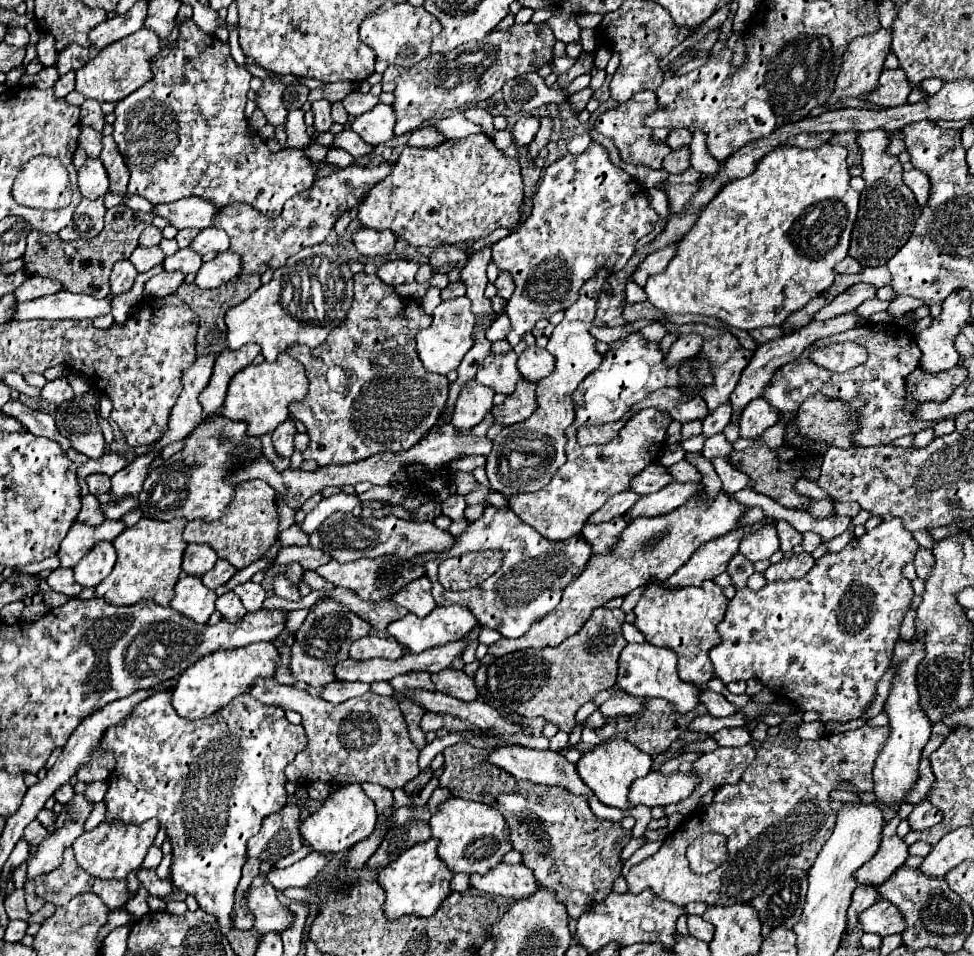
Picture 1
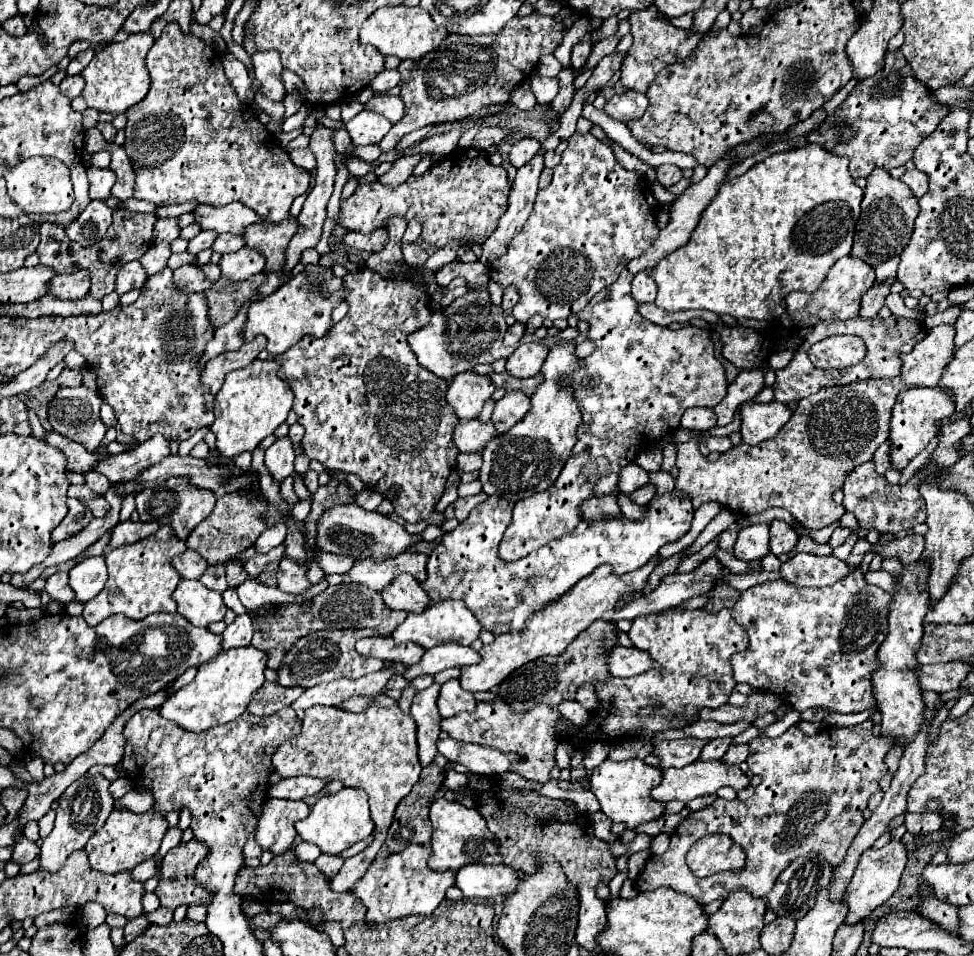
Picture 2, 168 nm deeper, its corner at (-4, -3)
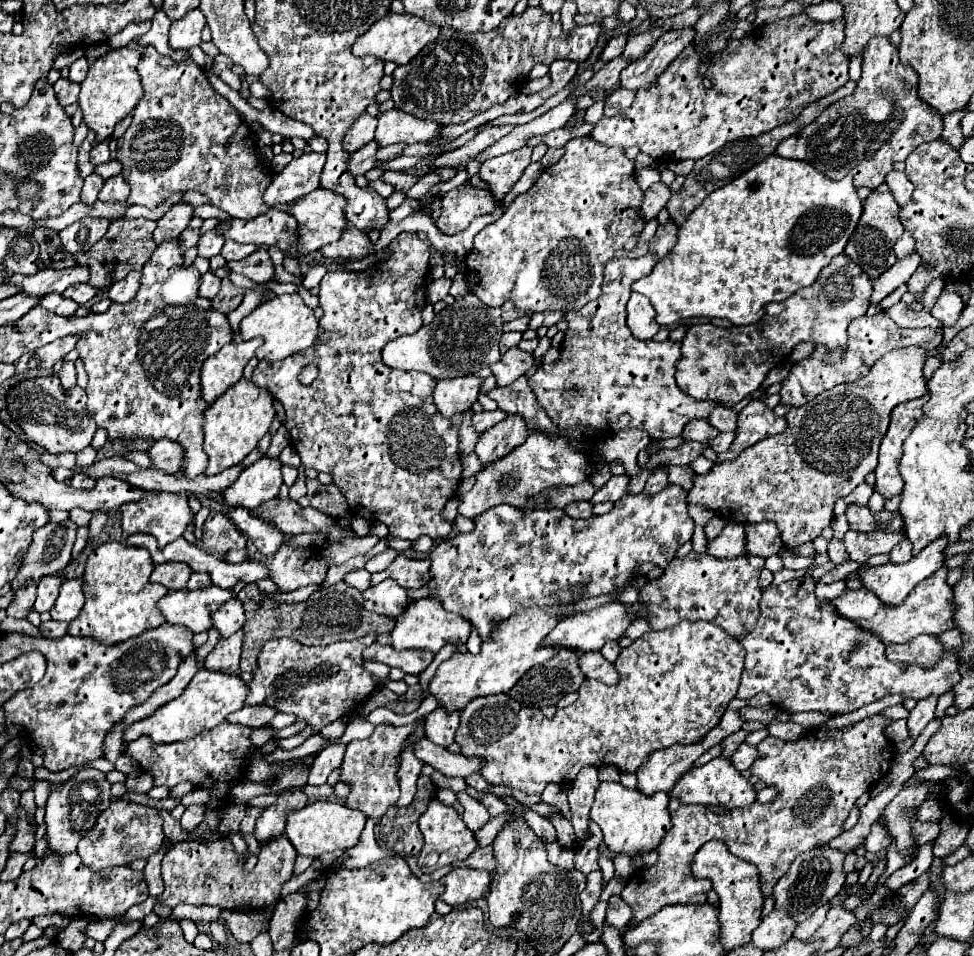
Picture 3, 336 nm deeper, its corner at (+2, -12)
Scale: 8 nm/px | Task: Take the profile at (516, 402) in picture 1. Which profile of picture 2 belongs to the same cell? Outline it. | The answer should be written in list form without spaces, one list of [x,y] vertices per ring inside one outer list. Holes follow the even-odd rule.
[[[523,391],[507,393],[501,401],[495,403],[491,421],[497,433],[507,433],[515,423],[519,423],[519,419],[523,419],[523,415],[527,415],[529,409],[531,409],[531,401],[527,395],[523,395]]]

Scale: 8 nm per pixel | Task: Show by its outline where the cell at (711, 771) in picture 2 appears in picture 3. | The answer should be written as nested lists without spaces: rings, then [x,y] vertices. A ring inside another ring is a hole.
[[[719,756],[701,768],[685,772],[669,796],[679,798],[683,804],[703,804],[703,806],[719,806],[721,804],[725,808],[743,808],[743,806],[749,806],[755,802],[757,790],[741,772],[737,772],[733,768],[731,758]]]

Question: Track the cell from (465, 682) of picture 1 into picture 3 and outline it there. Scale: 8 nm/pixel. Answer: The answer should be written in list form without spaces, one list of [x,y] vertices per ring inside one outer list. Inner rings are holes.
[[[437,708],[435,712],[431,712],[431,714],[427,716],[425,736],[427,736],[431,742],[447,748],[447,746],[453,744],[453,740],[455,740],[457,726],[459,726],[459,712],[447,714],[443,708]]]

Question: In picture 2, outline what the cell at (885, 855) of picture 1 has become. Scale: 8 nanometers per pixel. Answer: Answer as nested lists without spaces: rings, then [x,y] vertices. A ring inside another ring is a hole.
[[[889,841],[881,849],[871,847],[871,849],[863,851],[861,861],[855,869],[855,875],[851,877],[851,881],[847,885],[845,903],[847,903],[849,913],[847,913],[845,923],[855,923],[859,919],[865,919],[875,907],[883,905],[899,887],[899,879],[901,879],[901,873],[905,869],[905,863],[907,863],[907,849],[905,849],[903,841]]]

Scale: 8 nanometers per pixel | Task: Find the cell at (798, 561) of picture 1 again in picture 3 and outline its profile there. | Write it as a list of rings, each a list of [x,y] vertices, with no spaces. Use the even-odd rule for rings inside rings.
[[[933,540],[933,544],[927,544],[919,554],[915,554],[909,562],[905,564],[885,564],[885,566],[875,566],[875,568],[867,568],[863,566],[857,574],[863,580],[863,586],[869,588],[871,592],[875,592],[885,604],[901,604],[901,600],[905,600],[909,596],[909,592],[925,578],[929,578],[937,568],[943,566],[943,548],[945,548],[945,540]]]

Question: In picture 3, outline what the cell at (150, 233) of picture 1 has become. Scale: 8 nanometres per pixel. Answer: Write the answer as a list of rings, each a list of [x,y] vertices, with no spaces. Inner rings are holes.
[[[185,202],[175,204],[161,220],[157,220],[157,228],[153,232],[155,242],[161,244],[165,240],[175,240],[189,226],[193,218],[193,210],[195,208],[191,204],[185,204]]]

